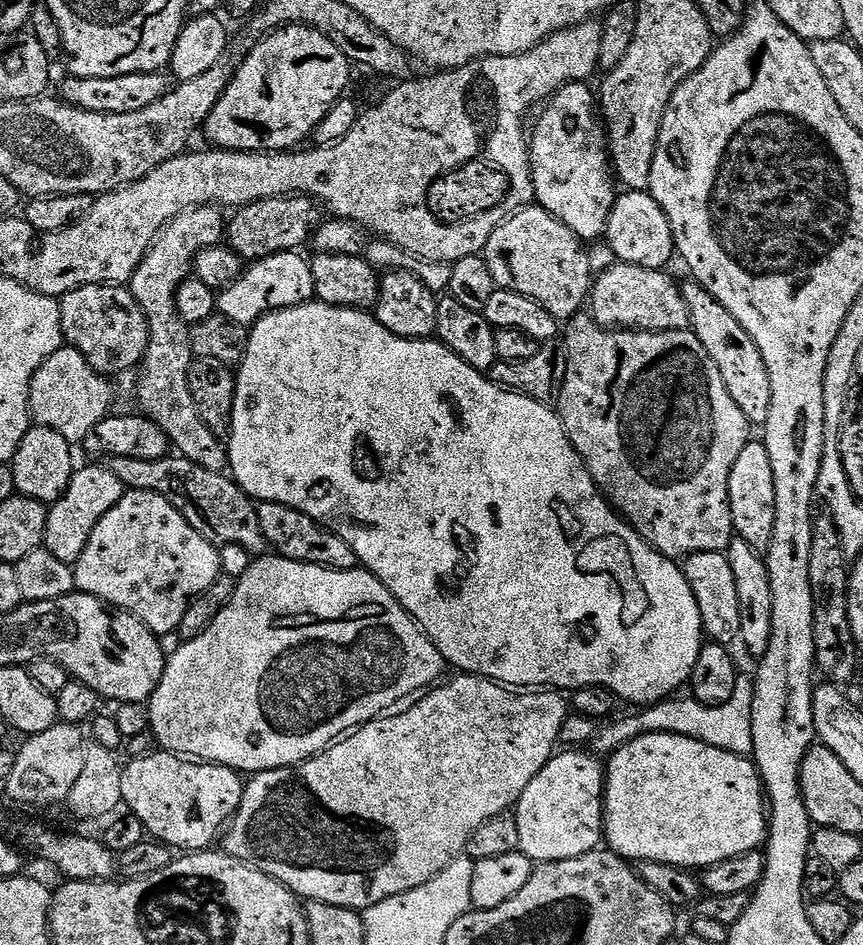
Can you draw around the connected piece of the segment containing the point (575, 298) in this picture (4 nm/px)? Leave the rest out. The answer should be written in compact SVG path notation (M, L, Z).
M525 206L496 227L494 234L490 234L482 255L490 266L490 274L494 274L497 289L522 294L550 310L550 314L558 322L567 322L572 317L581 315L583 308L580 307L589 303L594 283L594 271L592 272L592 264L588 261L584 248L582 241L543 206Z

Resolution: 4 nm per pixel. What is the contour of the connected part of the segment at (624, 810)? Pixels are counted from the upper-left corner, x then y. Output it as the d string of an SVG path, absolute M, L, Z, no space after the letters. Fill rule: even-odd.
M655 732L634 738L634 742L626 742L626 746L618 749L607 761L604 778L604 831L602 836L607 847L616 855L621 856L623 860L629 862L649 860L650 862L669 864L675 868L703 870L718 862L726 862L730 858L738 858L747 852L757 851L765 843L767 834L766 793L763 784L760 783L760 774L756 770L755 763L747 756L736 756L732 752L718 750L714 746L704 744L694 738Z

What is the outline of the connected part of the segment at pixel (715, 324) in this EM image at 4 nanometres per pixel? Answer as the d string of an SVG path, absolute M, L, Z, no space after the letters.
M685 280L679 287L688 303L688 328L698 338L698 342L702 342L702 350L710 354L714 366L718 366L718 374L722 374L722 382L726 382L726 390L730 398L734 398L734 406L746 414L749 425L762 426L768 421L772 391L766 362L762 362L762 354L754 338L750 338L750 334L738 326L738 318L734 318L734 314L719 304L697 280Z

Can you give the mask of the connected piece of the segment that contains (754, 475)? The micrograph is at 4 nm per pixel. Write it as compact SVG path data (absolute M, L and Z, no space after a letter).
M749 442L738 454L730 482L726 485L730 498L730 514L735 535L745 540L753 551L764 554L774 534L774 470L770 470L770 454L762 442Z

